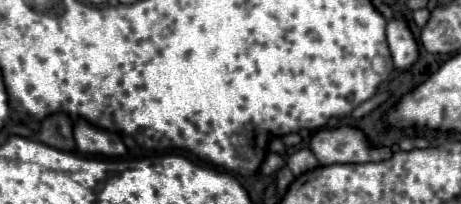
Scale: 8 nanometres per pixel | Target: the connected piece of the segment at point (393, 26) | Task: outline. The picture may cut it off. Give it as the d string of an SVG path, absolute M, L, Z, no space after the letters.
M390 20L386 28L386 36L388 36L388 46L396 68L398 70L408 68L418 58L418 46L408 26L402 20Z

